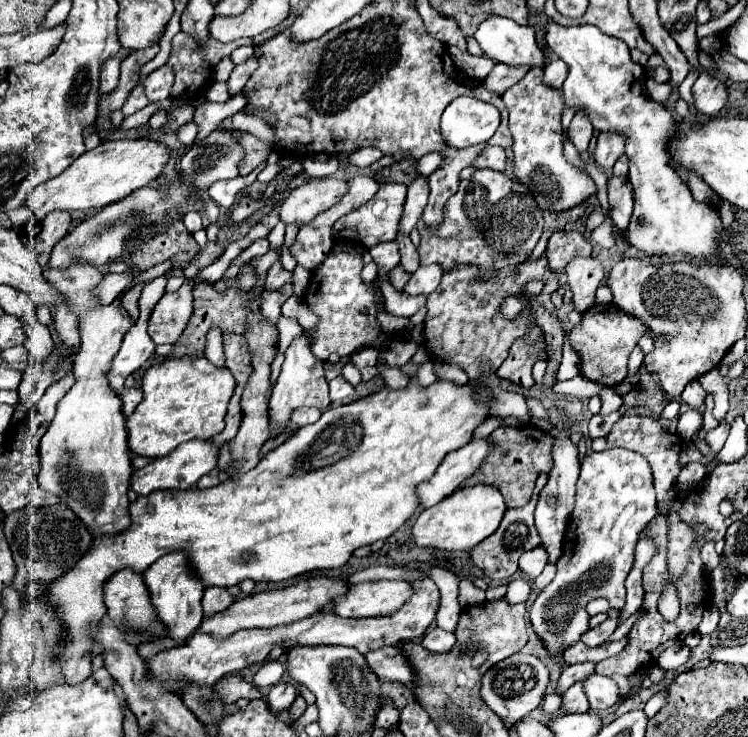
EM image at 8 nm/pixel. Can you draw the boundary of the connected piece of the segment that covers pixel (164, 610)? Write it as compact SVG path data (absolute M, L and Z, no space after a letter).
M173 551L161 559L157 559L145 573L143 573L143 583L151 595L151 603L157 611L159 621L165 627L163 637L169 637L177 643L185 643L201 625L203 621L203 607L201 607L201 597L203 597L203 583L193 575L193 571L187 565L187 555L183 551Z

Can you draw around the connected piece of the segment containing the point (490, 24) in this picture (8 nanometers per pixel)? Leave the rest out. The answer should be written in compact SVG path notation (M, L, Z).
M491 15L475 33L481 49L489 59L511 67L543 67L545 51L535 41L531 25L519 27L515 21Z

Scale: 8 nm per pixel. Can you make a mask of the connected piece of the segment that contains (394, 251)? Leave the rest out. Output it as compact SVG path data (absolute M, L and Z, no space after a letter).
M397 241L375 245L373 249L369 249L369 253L371 253L373 261L379 265L379 275L389 273L399 263L399 245L397 245Z

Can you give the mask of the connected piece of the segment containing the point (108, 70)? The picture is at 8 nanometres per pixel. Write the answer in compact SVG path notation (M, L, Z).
M119 59L105 61L105 67L101 73L101 89L99 89L101 95L109 95L111 91L115 91L119 83L119 63L121 63Z

